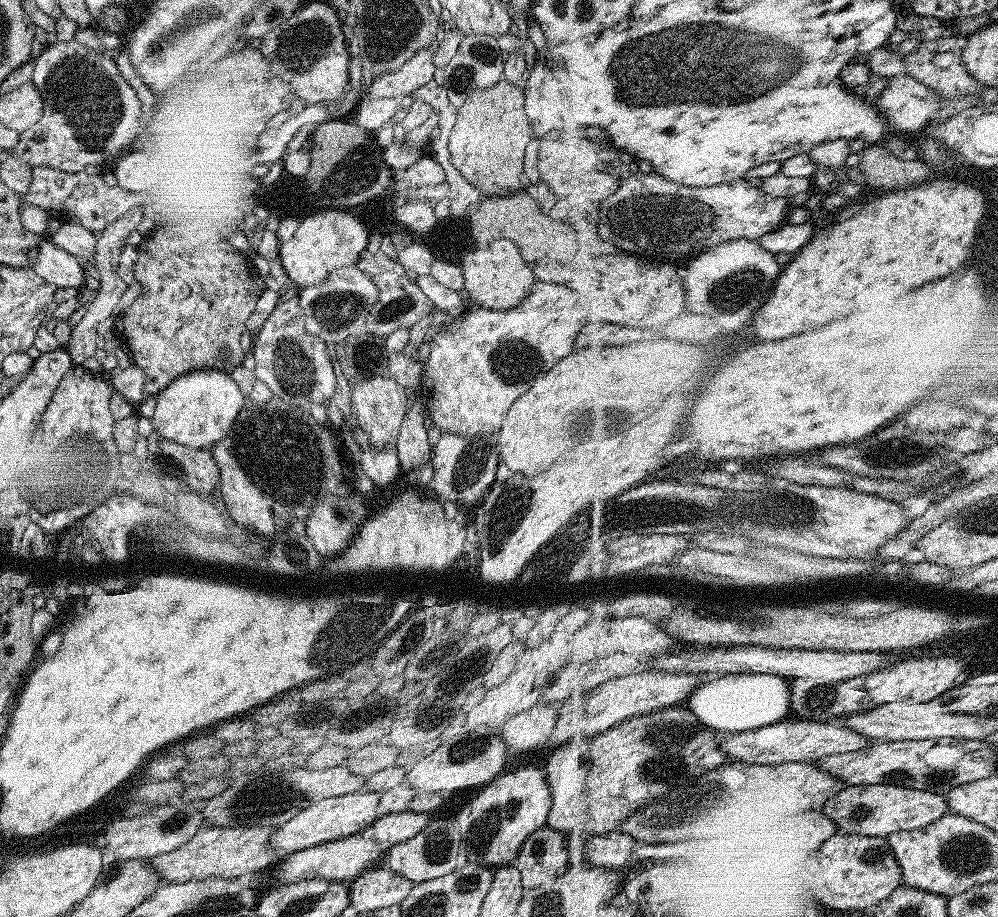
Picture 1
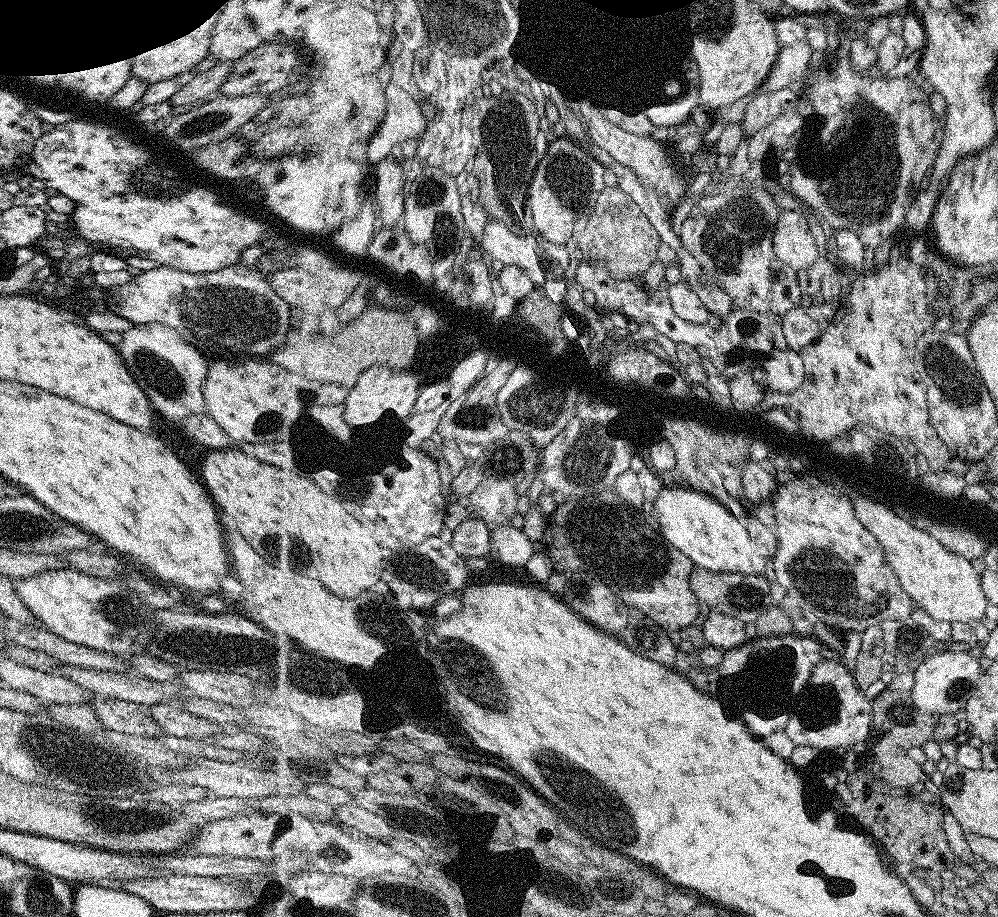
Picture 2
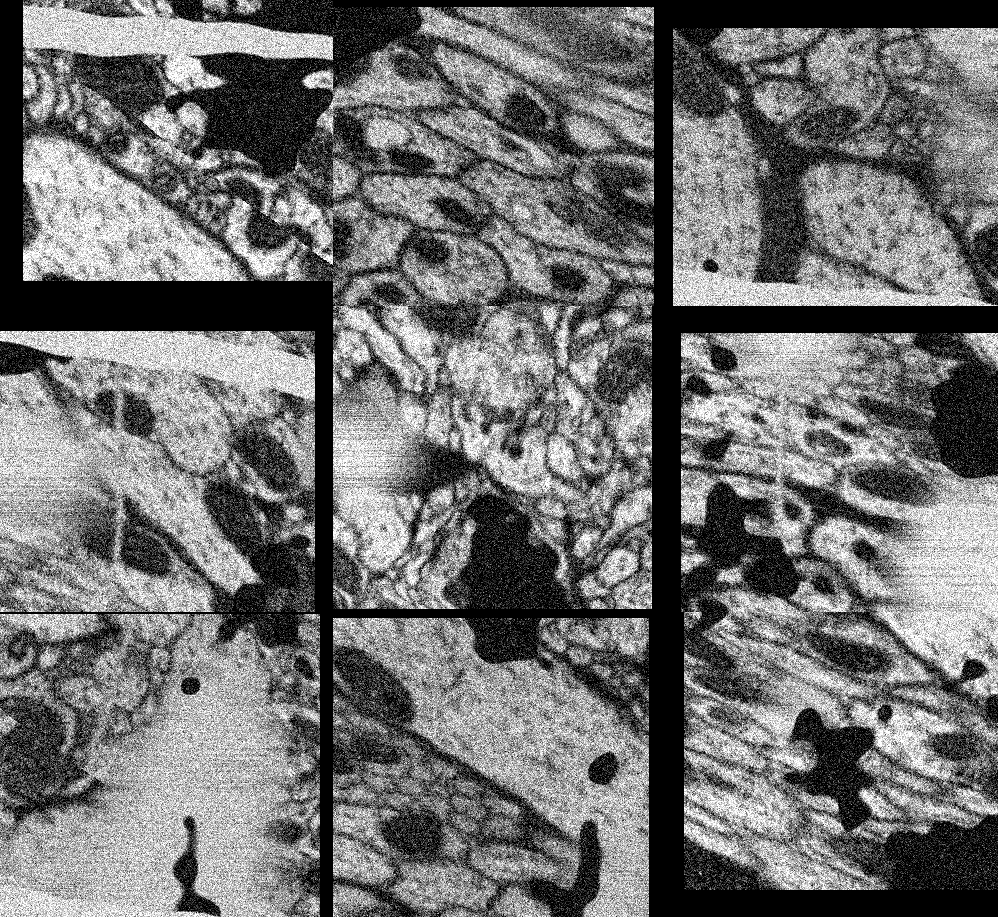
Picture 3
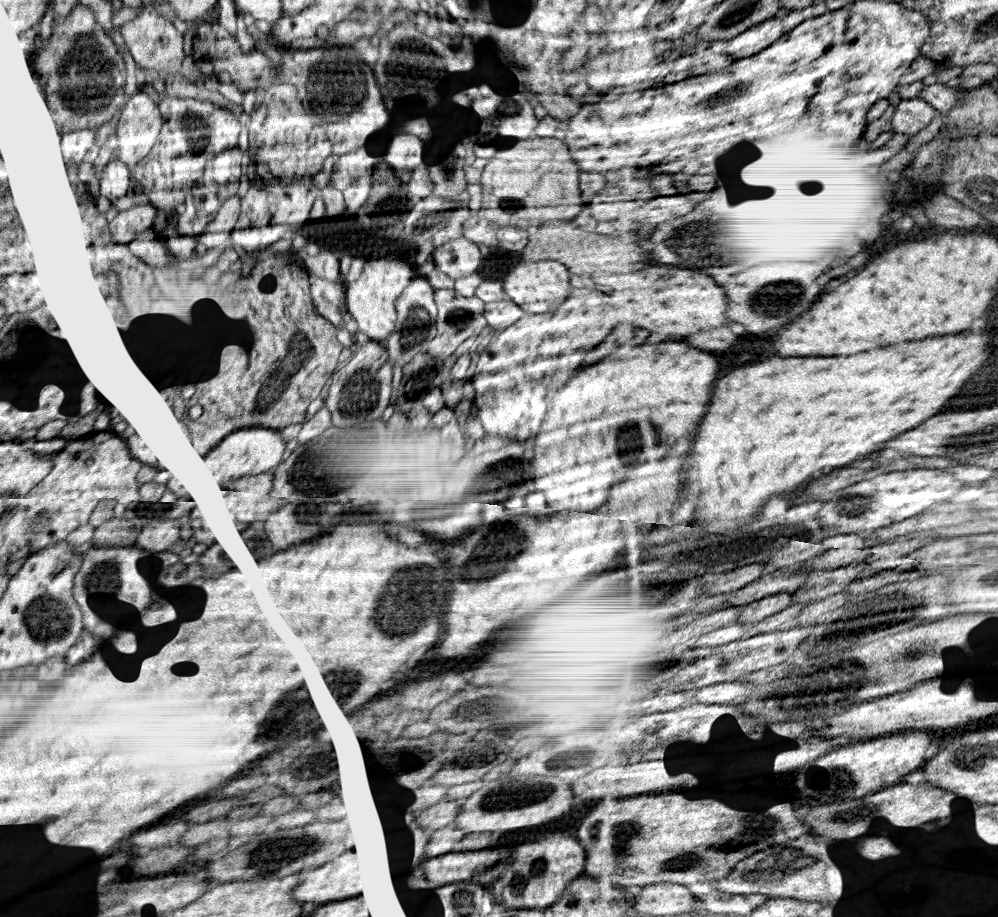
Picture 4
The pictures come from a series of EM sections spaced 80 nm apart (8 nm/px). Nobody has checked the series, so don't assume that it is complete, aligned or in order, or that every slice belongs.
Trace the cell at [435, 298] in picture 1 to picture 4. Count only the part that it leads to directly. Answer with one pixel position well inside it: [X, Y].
[500, 314]

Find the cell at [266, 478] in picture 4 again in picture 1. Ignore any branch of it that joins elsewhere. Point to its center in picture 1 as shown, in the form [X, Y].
[169, 463]

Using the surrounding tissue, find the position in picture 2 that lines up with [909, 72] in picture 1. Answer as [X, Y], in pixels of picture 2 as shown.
[11, 204]

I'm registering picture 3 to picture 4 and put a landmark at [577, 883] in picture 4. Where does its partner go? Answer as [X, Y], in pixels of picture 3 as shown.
[813, 566]

